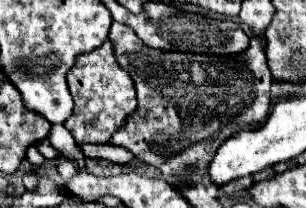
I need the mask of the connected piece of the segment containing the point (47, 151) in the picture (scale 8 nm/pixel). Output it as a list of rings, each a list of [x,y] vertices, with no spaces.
[[[42,140],[42,142],[38,142],[38,144],[36,144],[36,148],[38,148],[38,152],[40,152],[46,160],[60,158],[60,152],[50,144],[50,140]]]

